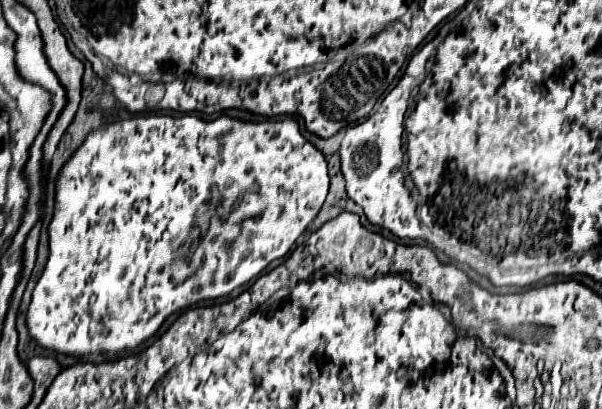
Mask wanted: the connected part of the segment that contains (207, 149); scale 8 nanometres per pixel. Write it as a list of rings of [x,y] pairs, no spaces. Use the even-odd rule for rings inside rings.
[[[140,116],[140,118],[130,118],[130,120],[114,120],[114,122],[112,122],[112,124],[102,124],[102,126],[100,126],[100,128],[98,128],[98,130],[94,130],[94,132],[90,132],[90,134],[88,134],[88,138],[86,138],[86,140],[84,140],[84,144],[82,144],[82,146],[80,146],[80,148],[78,148],[78,150],[76,150],[76,152],[74,152],[74,156],[72,156],[72,158],[70,158],[70,160],[68,160],[68,162],[66,162],[66,164],[64,164],[64,168],[62,168],[62,170],[60,170],[60,176],[58,176],[58,182],[56,182],[56,208],[58,208],[58,210],[56,210],[56,212],[54,212],[54,218],[52,218],[52,222],[50,222],[50,230],[48,230],[48,232],[50,232],[50,258],[48,258],[48,264],[46,264],[46,268],[44,268],[44,274],[42,274],[42,278],[40,278],[40,280],[38,280],[38,284],[36,284],[36,288],[34,288],[34,294],[32,294],[32,302],[30,302],[30,310],[28,310],[28,320],[26,320],[26,322],[28,322],[28,328],[30,328],[30,334],[32,334],[32,336],[34,336],[34,338],[36,338],[36,340],[38,340],[38,344],[40,344],[40,346],[44,346],[44,348],[50,348],[50,350],[56,350],[56,352],[60,352],[60,354],[74,354],[74,356],[90,356],[90,354],[98,354],[98,352],[122,352],[122,350],[130,350],[130,348],[136,348],[136,346],[138,346],[138,344],[142,344],[142,342],[144,342],[144,340],[146,340],[146,338],[150,338],[150,336],[154,336],[154,334],[156,334],[156,330],[158,330],[158,328],[160,328],[160,326],[162,326],[162,322],[164,322],[164,320],[166,320],[166,318],[168,318],[168,316],[170,316],[170,314],[174,314],[174,312],[180,312],[180,310],[184,310],[184,308],[188,308],[188,306],[190,306],[190,304],[198,304],[198,302],[202,302],[202,300],[214,300],[214,298],[218,298],[218,296],[226,296],[226,294],[230,294],[230,292],[232,292],[232,290],[236,290],[236,288],[238,288],[238,286],[242,286],[242,284],[246,284],[246,282],[250,282],[250,280],[252,280],[252,278],[256,278],[256,276],[258,276],[258,274],[260,274],[260,272],[262,272],[262,270],[264,270],[264,268],[266,268],[266,266],[268,266],[268,264],[270,264],[270,262],[274,262],[274,260],[278,260],[278,258],[282,258],[282,256],[284,256],[284,254],[286,254],[286,252],[288,252],[288,250],[290,250],[290,248],[292,248],[292,244],[294,244],[294,242],[296,242],[296,238],[298,238],[298,236],[300,236],[300,234],[302,234],[302,232],[304,232],[304,230],[306,230],[306,226],[308,226],[308,224],[310,224],[310,222],[312,222],[312,220],[314,220],[314,218],[316,218],[316,214],[318,214],[318,210],[320,210],[320,206],[322,206],[322,204],[324,204],[324,198],[326,198],[326,194],[328,194],[328,168],[326,168],[326,158],[324,158],[324,154],[322,154],[322,152],[320,152],[320,150],[316,150],[316,148],[314,148],[314,146],[312,146],[312,144],[310,144],[310,142],[308,142],[308,140],[306,140],[306,138],[304,138],[304,136],[302,136],[302,134],[300,134],[300,130],[298,130],[298,122],[296,122],[296,120],[280,120],[280,122],[258,122],[258,124],[254,124],[254,122],[240,122],[240,120],[234,120],[234,118],[228,118],[228,116],[220,116],[220,118],[216,118],[216,120],[208,120],[208,122],[206,122],[206,120],[200,120],[200,118],[196,118],[196,116],[180,116],[180,118],[172,118],[172,116]],[[208,198],[212,198],[212,206],[210,206],[210,214],[206,214],[206,216],[208,216],[208,218],[210,218],[210,220],[208,220],[208,230],[206,230],[206,234],[202,234],[202,248],[204,248],[204,246],[206,246],[206,244],[208,244],[208,242],[210,242],[210,226],[212,226],[212,228],[214,228],[214,224],[210,224],[210,222],[212,222],[212,218],[214,218],[214,208],[226,208],[226,206],[232,206],[232,222],[224,222],[224,234],[220,234],[220,238],[216,238],[216,250],[212,250],[212,248],[210,248],[210,250],[202,250],[202,262],[200,262],[200,264],[198,264],[198,266],[192,266],[192,264],[190,264],[190,266],[186,266],[186,268],[176,268],[176,256],[178,256],[178,254],[182,254],[182,248],[180,248],[180,244],[182,244],[182,242],[184,242],[184,240],[186,240],[186,236],[188,236],[188,226],[190,226],[190,220],[194,220],[194,214],[198,214],[198,212],[208,212]],[[176,202],[196,202],[196,204],[194,204],[194,206],[192,206],[192,208],[186,208],[186,206],[182,206],[182,216],[180,216],[180,220],[178,220],[178,218],[176,218],[176,208],[178,208],[178,206],[176,206]]]

